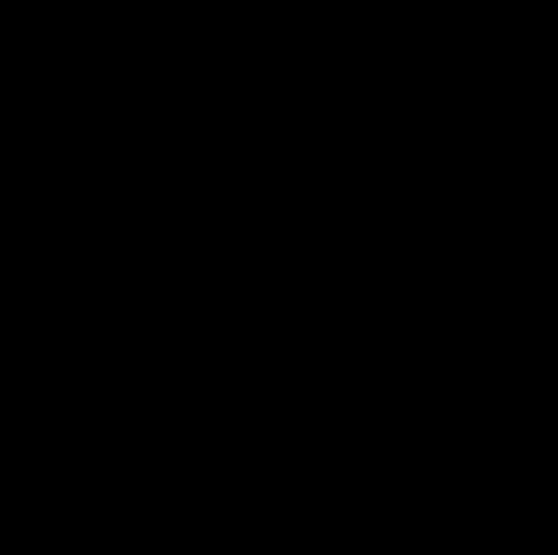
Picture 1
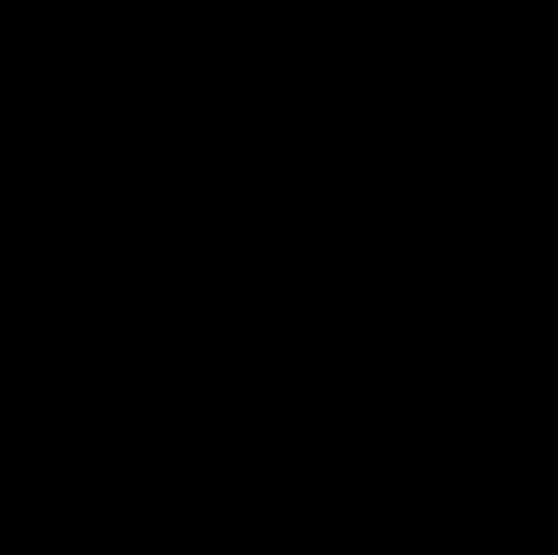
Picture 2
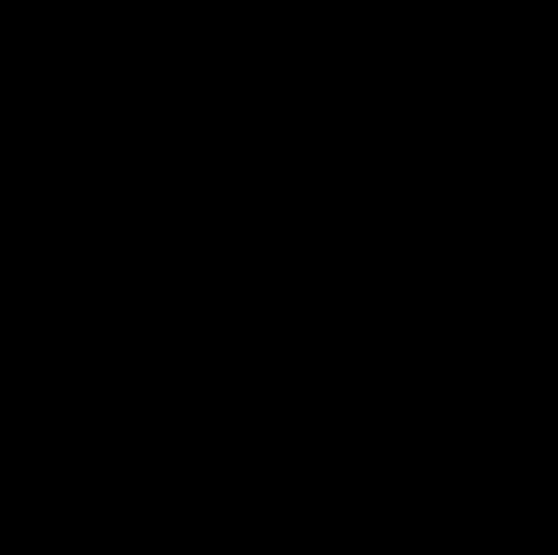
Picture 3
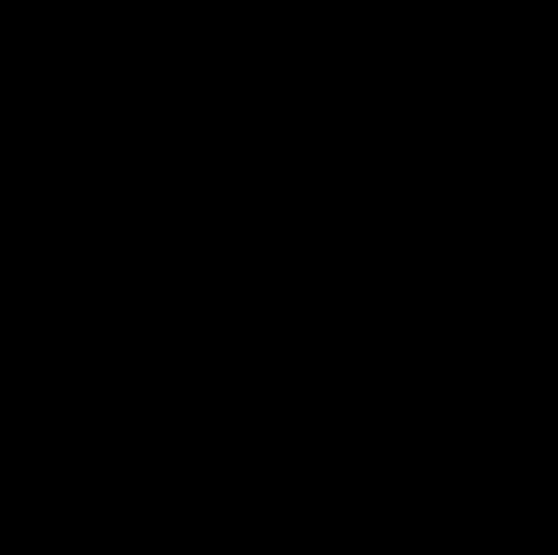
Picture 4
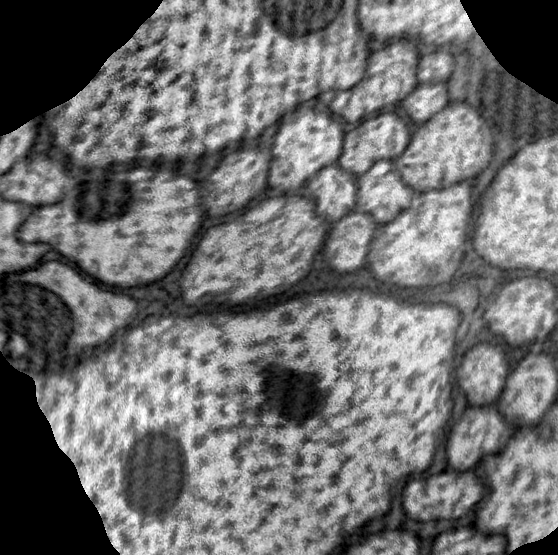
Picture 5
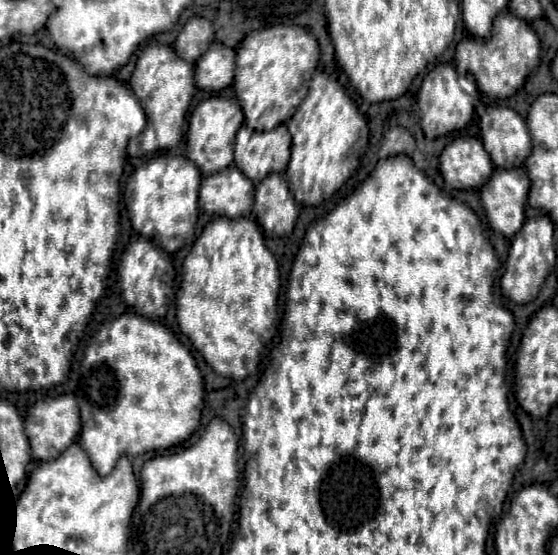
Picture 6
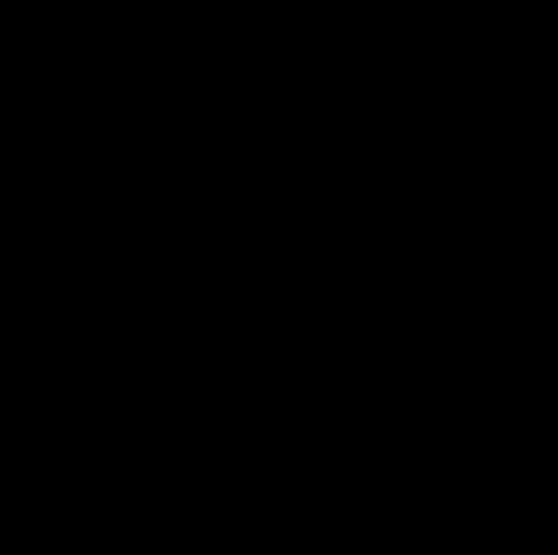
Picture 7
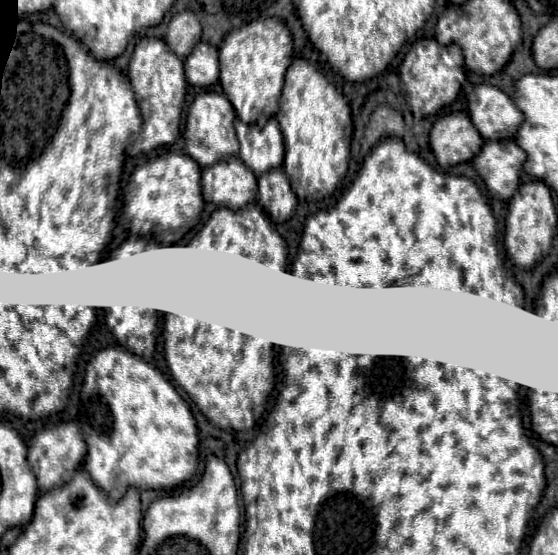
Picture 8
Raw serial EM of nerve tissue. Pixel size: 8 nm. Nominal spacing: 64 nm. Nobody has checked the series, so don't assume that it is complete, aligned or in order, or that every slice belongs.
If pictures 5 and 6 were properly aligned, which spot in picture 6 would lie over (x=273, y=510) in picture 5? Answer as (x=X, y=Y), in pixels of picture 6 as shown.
(x=445, y=415)

